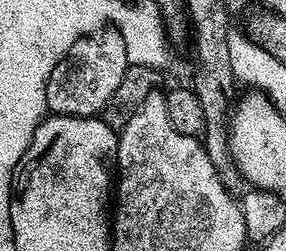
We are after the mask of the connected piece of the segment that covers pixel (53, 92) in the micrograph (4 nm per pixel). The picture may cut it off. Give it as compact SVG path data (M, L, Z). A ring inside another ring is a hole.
M107 25L100 31L93 31L78 39L70 52L58 62L56 69L52 69L46 86L46 106L55 115L77 119L101 116L129 66L124 37L117 27Z

